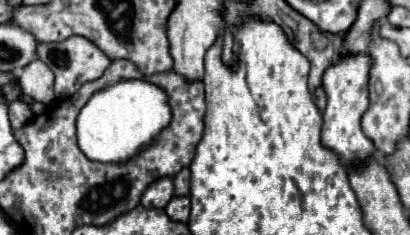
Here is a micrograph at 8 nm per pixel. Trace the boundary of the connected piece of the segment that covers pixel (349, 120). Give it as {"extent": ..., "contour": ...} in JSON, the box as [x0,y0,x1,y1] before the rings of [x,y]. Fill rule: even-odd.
{"extent":[322,54,374,164],"contour":[[[342,54],[338,56],[324,72],[322,86],[326,90],[326,110],[324,110],[324,124],[322,124],[322,144],[334,150],[344,164],[352,164],[364,158],[374,156],[372,140],[362,132],[360,118],[368,108],[368,78],[374,60],[370,54]]]}

